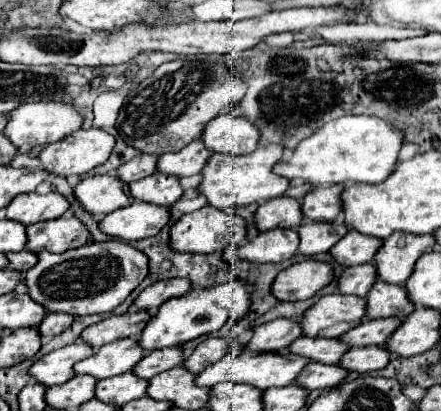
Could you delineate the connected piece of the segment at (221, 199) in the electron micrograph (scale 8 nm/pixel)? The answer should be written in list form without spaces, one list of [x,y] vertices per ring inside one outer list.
[[[265,145],[249,155],[239,155],[239,157],[227,153],[215,153],[203,169],[203,181],[199,185],[199,191],[207,197],[209,205],[217,209],[263,203],[267,199],[281,197],[291,187],[291,179],[273,173],[273,165],[281,157],[283,157],[283,145]]]

